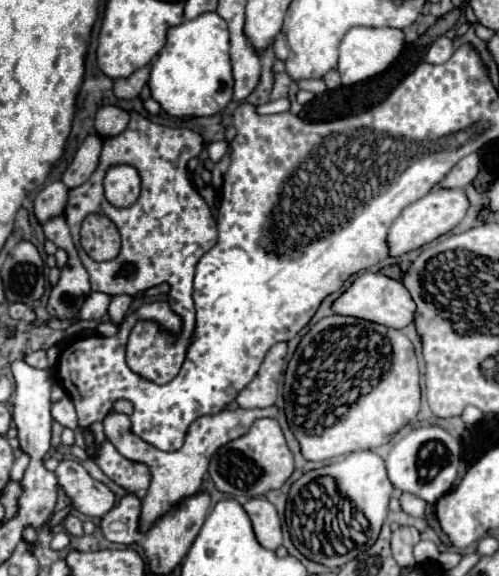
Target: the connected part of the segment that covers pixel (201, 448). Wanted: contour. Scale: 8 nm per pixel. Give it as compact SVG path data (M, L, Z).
M269 407L269 409L223 409L217 415L207 415L207 417L199 417L197 421L193 421L193 425L189 425L189 431L185 435L185 443L179 451L159 451L157 447L145 443L143 439L139 439L133 431L131 431L131 421L129 415L125 413L115 413L113 409L105 415L103 419L103 429L105 429L105 437L117 447L117 451L137 463L143 463L149 467L151 471L151 485L149 485L149 493L143 499L143 513L141 513L141 529L149 529L157 517L161 517L165 511L171 509L171 505L175 505L177 501L181 501L187 495L193 495L201 489L201 481L203 475L207 473L209 461L213 457L213 453L223 447L227 441L233 441L241 435L245 435L251 427L251 423L259 417L277 417L277 407Z

